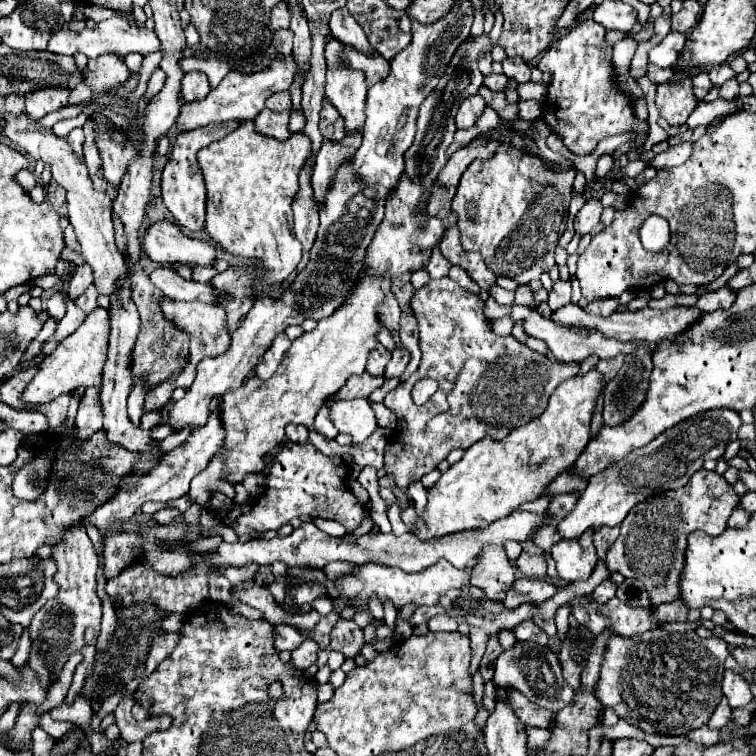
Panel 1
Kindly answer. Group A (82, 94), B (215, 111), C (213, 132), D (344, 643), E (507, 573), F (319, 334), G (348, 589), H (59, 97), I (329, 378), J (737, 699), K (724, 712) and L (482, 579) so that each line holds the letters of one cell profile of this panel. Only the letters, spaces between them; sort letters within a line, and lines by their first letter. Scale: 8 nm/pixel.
A
B
C
D
E L
F I
G
H
J
K

